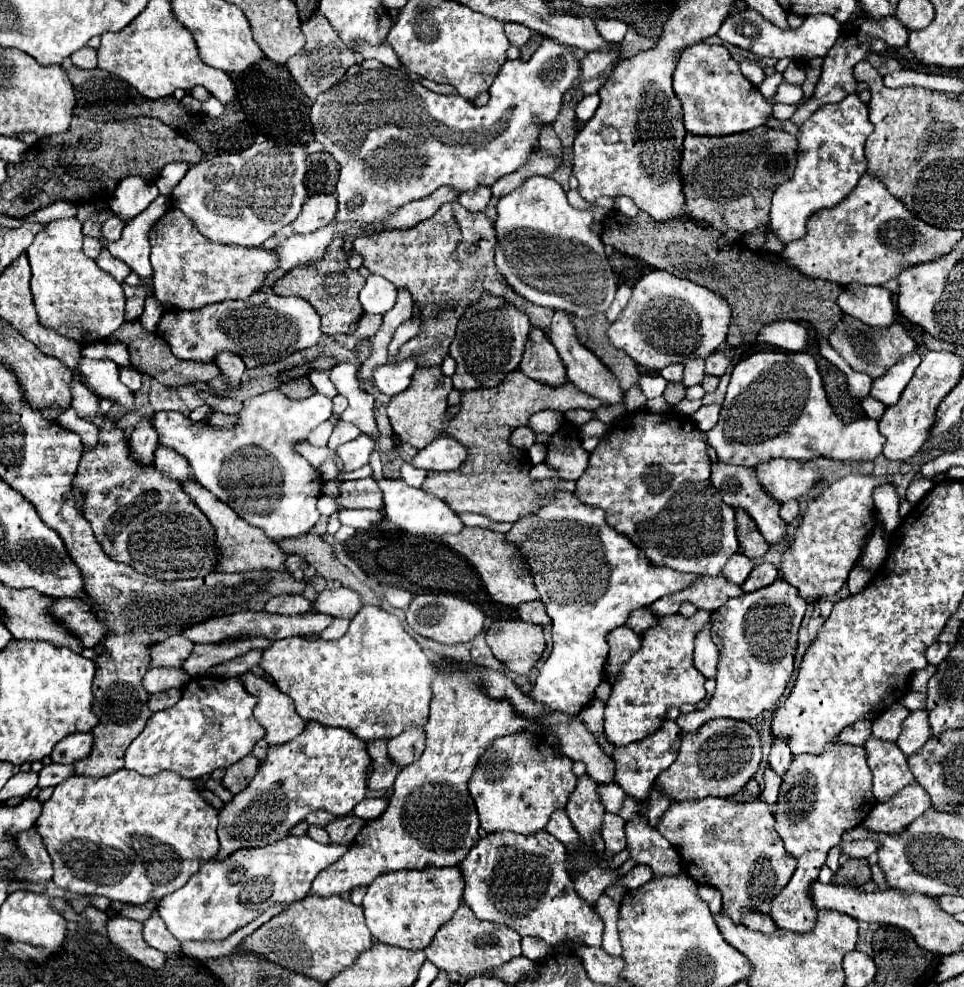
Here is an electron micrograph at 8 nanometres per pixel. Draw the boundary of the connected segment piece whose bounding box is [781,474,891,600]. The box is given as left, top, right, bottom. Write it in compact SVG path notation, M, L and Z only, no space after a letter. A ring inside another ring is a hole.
M847 474L831 484L817 500L809 500L809 508L797 534L793 536L793 544L781 560L783 578L793 584L805 600L835 594L845 584L847 574L861 556L865 538L877 526L873 512L873 490L885 482L891 480L885 476L877 478L873 474Z

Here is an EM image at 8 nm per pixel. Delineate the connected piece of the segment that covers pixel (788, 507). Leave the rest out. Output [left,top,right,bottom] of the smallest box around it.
[781,500,801,522]

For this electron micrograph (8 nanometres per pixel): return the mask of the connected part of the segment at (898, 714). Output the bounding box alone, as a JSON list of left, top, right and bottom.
[872,702,909,740]

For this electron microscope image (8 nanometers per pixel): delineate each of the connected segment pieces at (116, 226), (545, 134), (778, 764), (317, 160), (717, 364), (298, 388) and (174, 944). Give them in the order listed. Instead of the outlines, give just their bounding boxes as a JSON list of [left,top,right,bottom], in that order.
[[101,218,125,242],[539,124,561,156],[769,740,793,776],[307,152,339,194],[705,350,729,376],[279,376,315,398],[143,914,181,954]]

